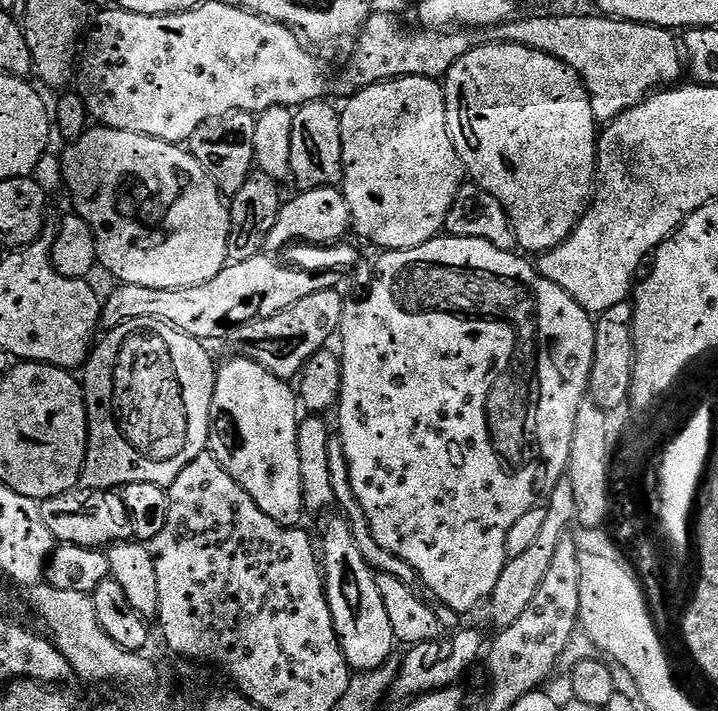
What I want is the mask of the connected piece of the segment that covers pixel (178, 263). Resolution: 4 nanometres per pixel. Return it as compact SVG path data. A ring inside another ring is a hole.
M92 126L82 136L71 141L66 148L68 149L65 150L64 154L62 153L63 183L66 185L66 191L68 190L69 194L72 195L72 204L76 207L73 208L75 215L83 218L96 236L96 258L99 267L113 272L120 284L134 284L147 288L189 288L210 282L229 263L234 227L234 216L228 213L229 201L216 188L205 163L196 160L187 147L155 140L142 134L130 134L126 130Z

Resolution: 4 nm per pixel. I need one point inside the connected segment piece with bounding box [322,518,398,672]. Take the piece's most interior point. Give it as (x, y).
(359, 615)

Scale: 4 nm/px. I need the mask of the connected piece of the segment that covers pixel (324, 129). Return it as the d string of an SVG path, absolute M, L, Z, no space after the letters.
M327 99L315 100L302 104L295 109L292 121L292 141L290 142L291 179L301 184L300 188L330 188L339 185L344 179L344 163L342 162L342 126L340 112L328 105Z

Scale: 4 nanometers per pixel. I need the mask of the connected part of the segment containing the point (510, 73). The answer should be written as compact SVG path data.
M495 42L481 43L472 48L448 71L443 77L442 87L444 90L444 101L446 102L446 118L448 119L448 133L454 142L454 150L458 158L464 164L464 171L480 187L486 190L506 210L506 214L512 220L516 231L516 243L525 253L533 252L539 254L549 252L551 248L557 248L566 238L572 235L573 230L580 225L580 219L590 207L590 201L594 196L594 185L598 180L596 170L596 142L598 139L598 121L594 118L594 110L588 101L588 92L580 80L579 74L572 68L568 68L561 60L548 56L538 50L530 50L526 46L517 44L498 44Z

